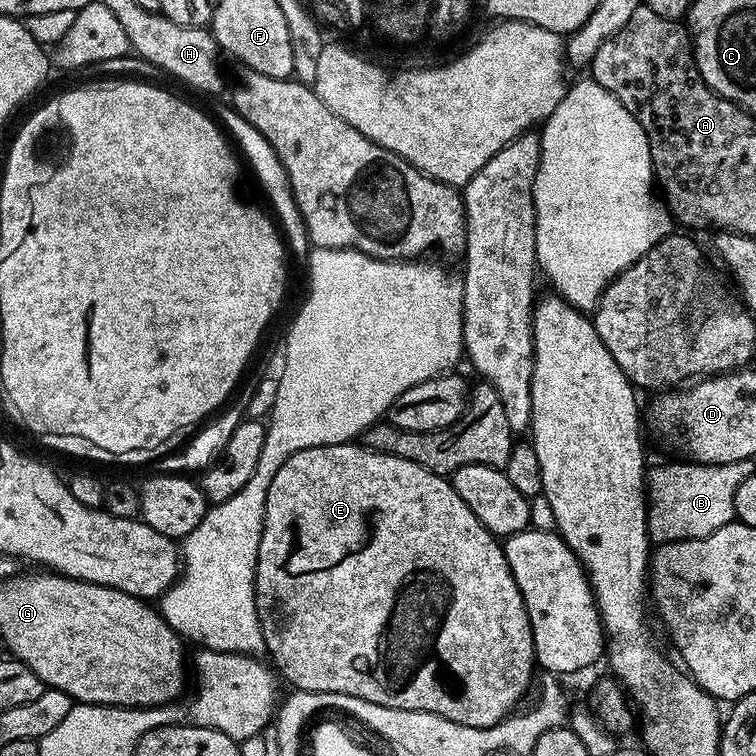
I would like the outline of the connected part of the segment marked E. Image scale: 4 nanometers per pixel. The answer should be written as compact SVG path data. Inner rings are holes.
M356 442L295 452L274 474L264 507L264 529L256 559L256 613L267 655L272 655L276 663L275 671L284 675L293 689L302 692L350 694L366 698L366 702L378 702L378 706L438 714L452 724L492 728L517 711L516 703L532 684L532 668L536 664L532 627L501 541L474 518L470 506L462 502L445 477L426 470L418 462L373 452Z

